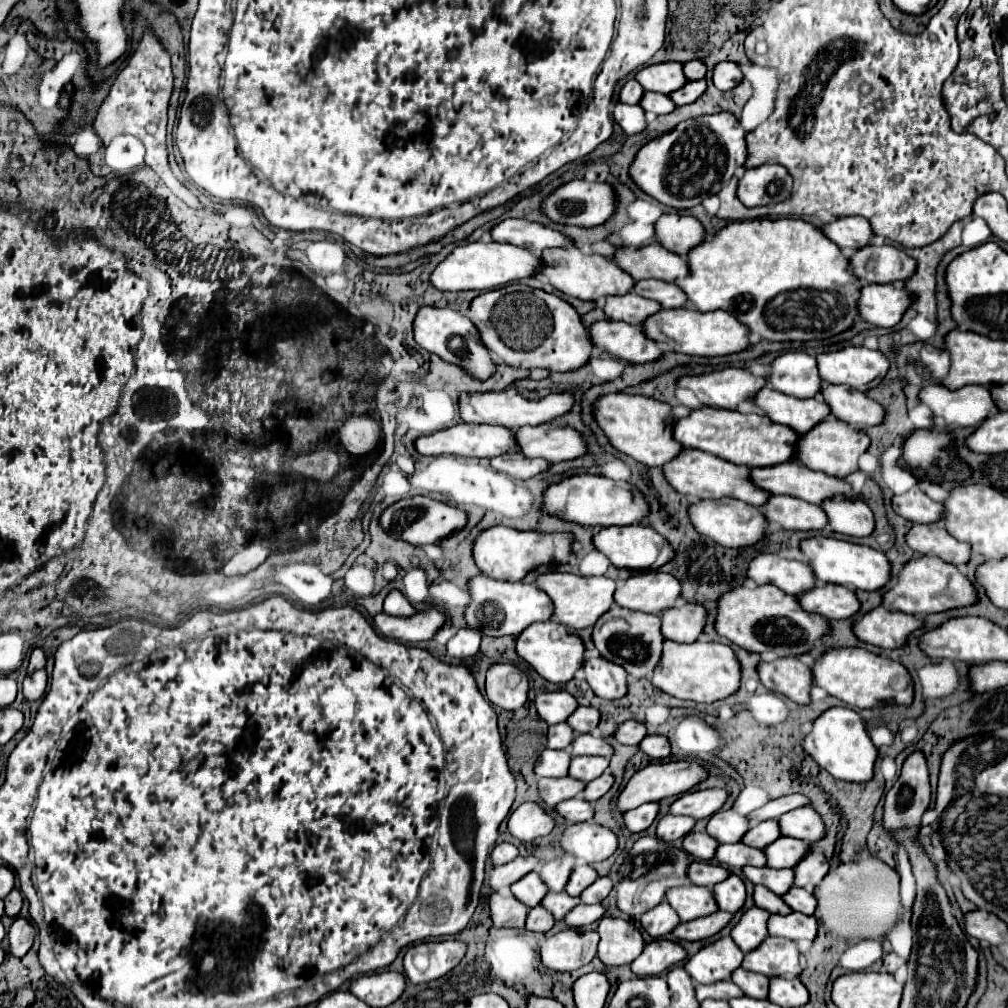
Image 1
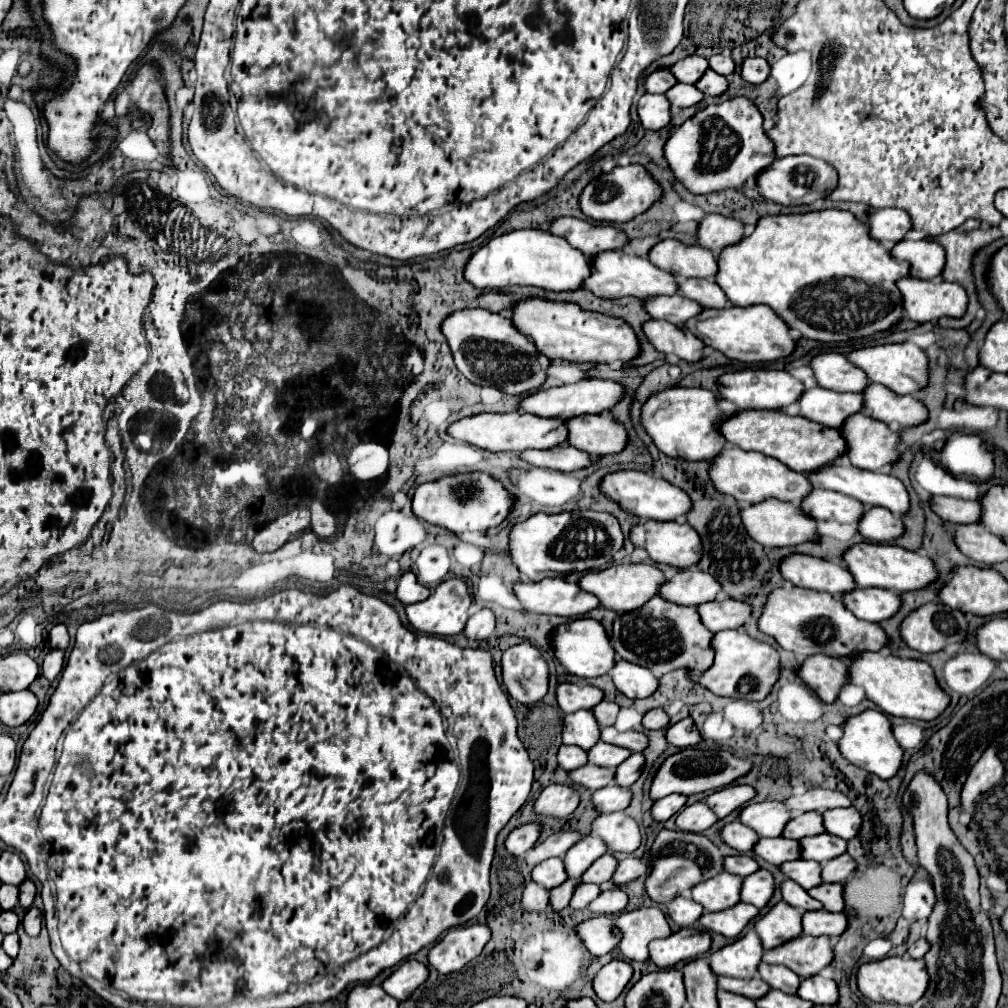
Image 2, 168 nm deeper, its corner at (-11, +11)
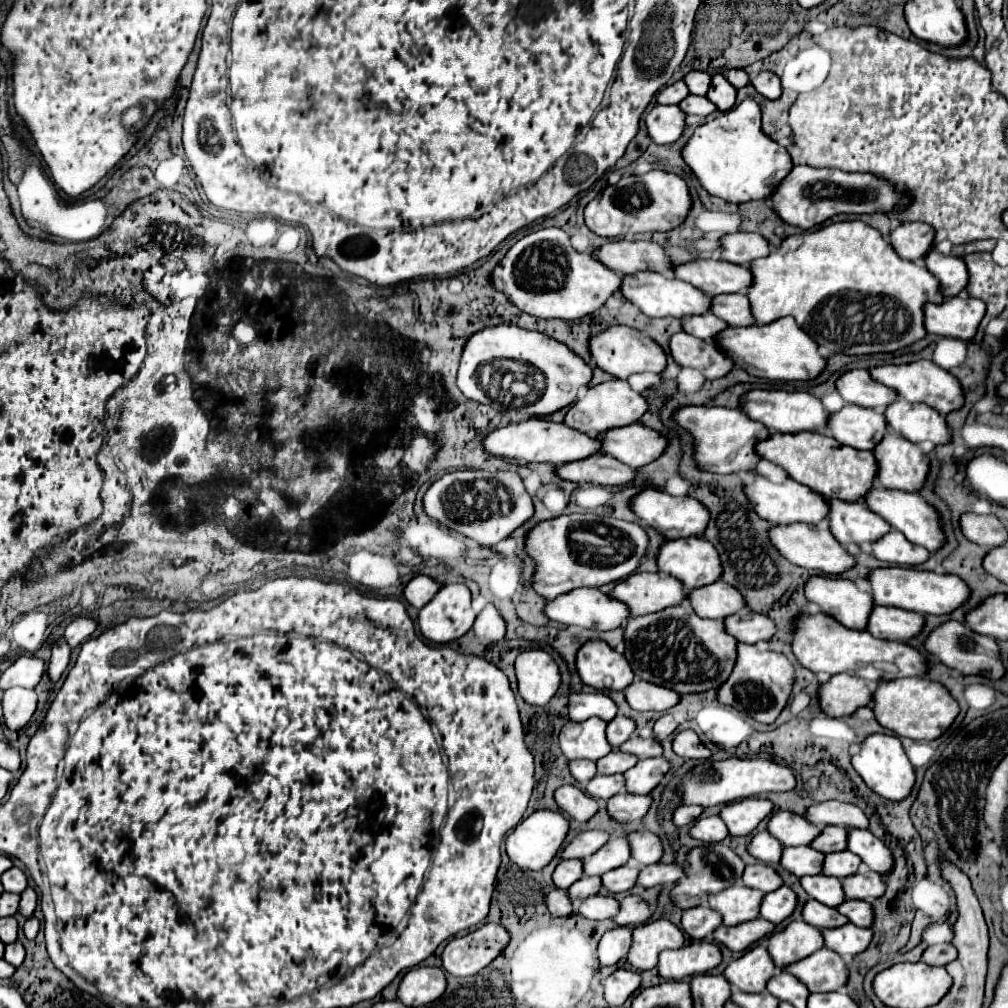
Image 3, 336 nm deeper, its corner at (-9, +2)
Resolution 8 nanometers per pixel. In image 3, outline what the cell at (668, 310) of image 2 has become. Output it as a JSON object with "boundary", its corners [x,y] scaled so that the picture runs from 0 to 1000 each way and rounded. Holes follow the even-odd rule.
{"boundary":[[[706,311],[700,313],[688,313],[688,314],[677,314],[677,324],[681,330],[698,336],[698,338],[706,338],[708,332],[716,326],[720,326],[720,320],[716,316],[712,316]]]}

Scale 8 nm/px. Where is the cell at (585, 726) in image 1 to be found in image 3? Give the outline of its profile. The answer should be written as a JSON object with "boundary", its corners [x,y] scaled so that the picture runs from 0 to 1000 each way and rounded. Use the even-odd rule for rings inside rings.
{"boundary":[[[611,709],[609,715],[603,715],[603,723],[601,723],[601,729],[603,729],[603,735],[605,739],[615,739],[619,737],[627,727],[629,727],[629,715],[619,711],[619,709]]]}

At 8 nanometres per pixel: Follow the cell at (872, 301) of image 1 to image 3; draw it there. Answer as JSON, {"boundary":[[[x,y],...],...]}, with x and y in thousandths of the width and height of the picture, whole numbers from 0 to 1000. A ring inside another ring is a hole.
{"boundary":[[[942,295],[933,303],[917,303],[917,324],[921,330],[960,338],[966,334],[972,316],[976,314],[976,301],[966,295]]]}

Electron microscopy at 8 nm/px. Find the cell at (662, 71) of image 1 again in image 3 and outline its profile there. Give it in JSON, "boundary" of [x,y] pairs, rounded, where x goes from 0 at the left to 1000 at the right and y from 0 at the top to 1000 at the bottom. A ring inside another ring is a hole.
{"boundary":[[[685,70],[679,76],[679,82],[683,84],[685,92],[688,92],[688,94],[700,94],[702,84],[704,84],[704,74],[698,72],[698,70]]]}

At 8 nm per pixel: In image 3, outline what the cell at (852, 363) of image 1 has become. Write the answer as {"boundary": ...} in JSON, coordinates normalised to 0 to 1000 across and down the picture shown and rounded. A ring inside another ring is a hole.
{"boundary":[[[913,356],[907,360],[899,360],[899,362],[877,362],[877,364],[863,364],[861,370],[875,382],[887,386],[891,390],[891,394],[903,398],[903,400],[917,400],[925,406],[929,406],[931,410],[938,412],[946,406],[950,406],[954,402],[954,386],[948,374],[944,374],[938,366],[931,364],[927,358],[921,356]]]}

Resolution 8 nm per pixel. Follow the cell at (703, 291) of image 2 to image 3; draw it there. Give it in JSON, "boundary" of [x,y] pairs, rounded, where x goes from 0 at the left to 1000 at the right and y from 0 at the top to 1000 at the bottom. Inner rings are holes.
{"boundary":[[[732,291],[732,293],[712,293],[712,295],[706,295],[706,301],[704,301],[704,309],[714,314],[716,318],[720,318],[722,322],[732,322],[732,324],[740,324],[740,322],[746,322],[748,316],[744,313],[744,303],[742,303],[742,297]]]}

